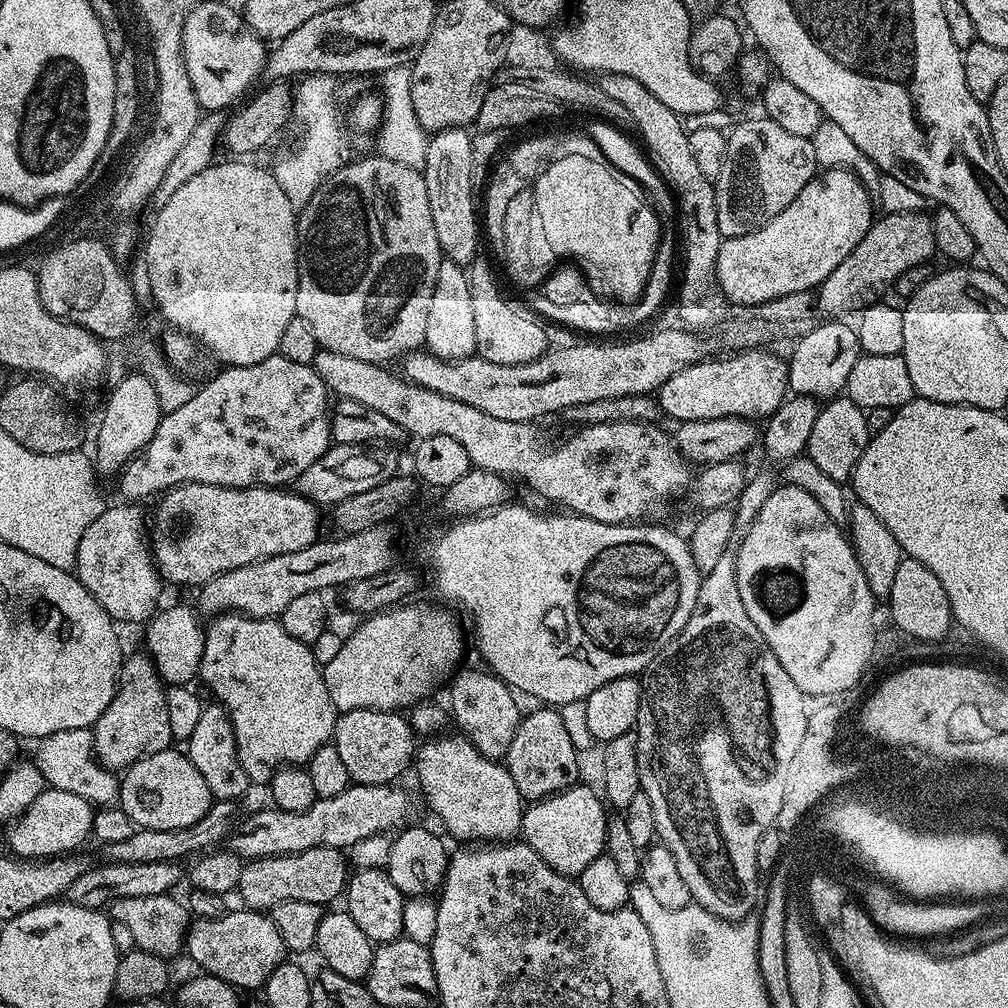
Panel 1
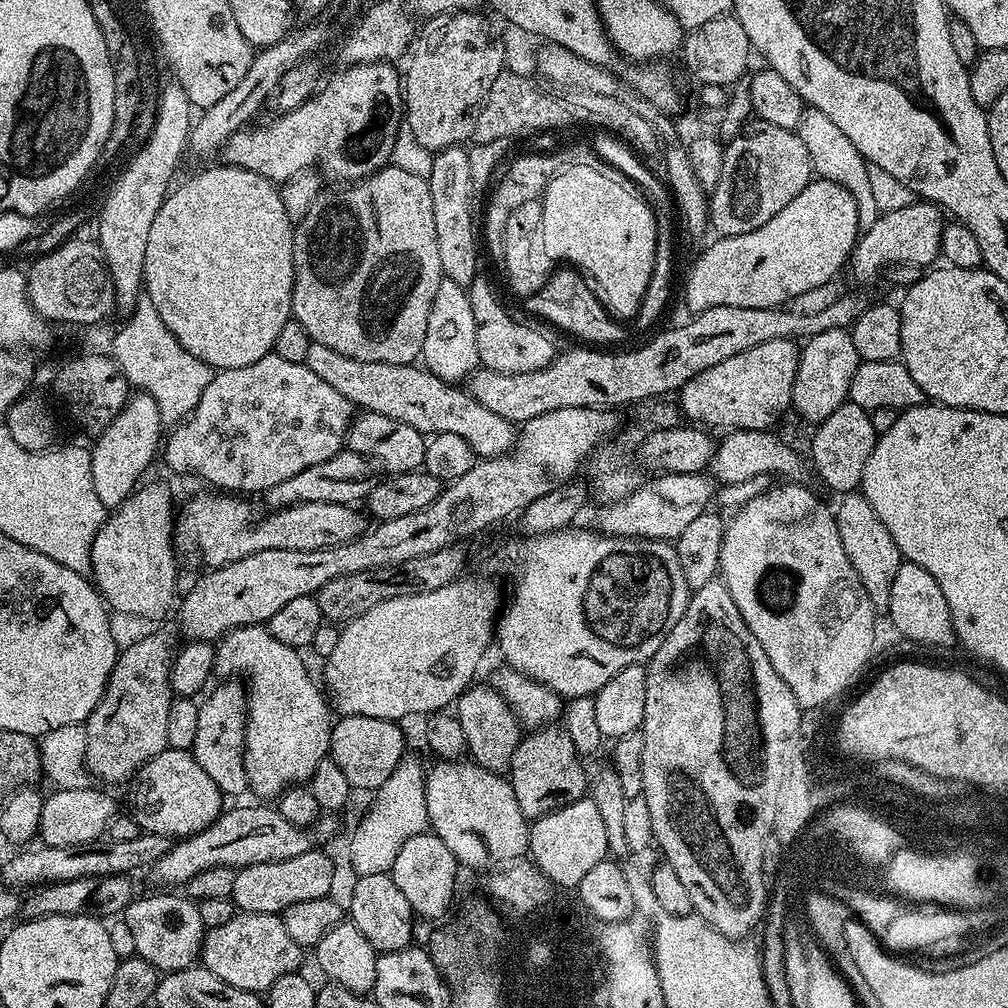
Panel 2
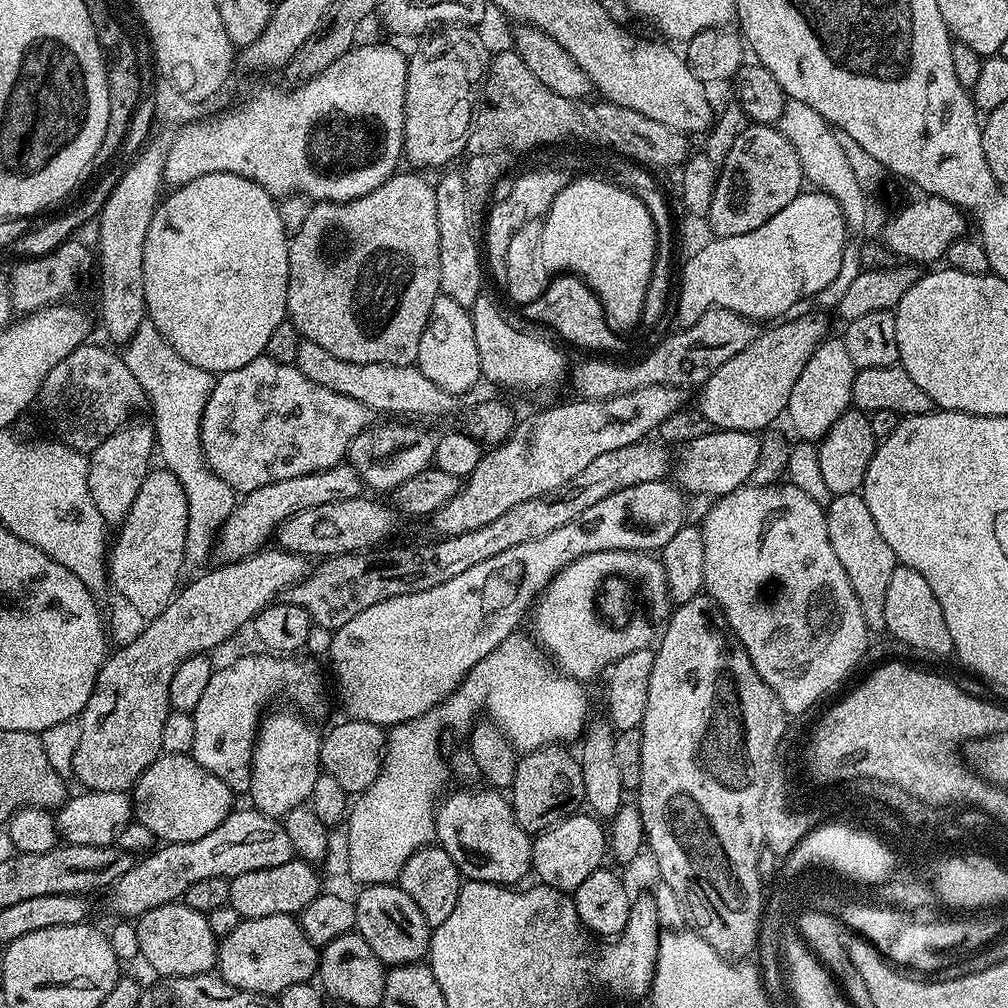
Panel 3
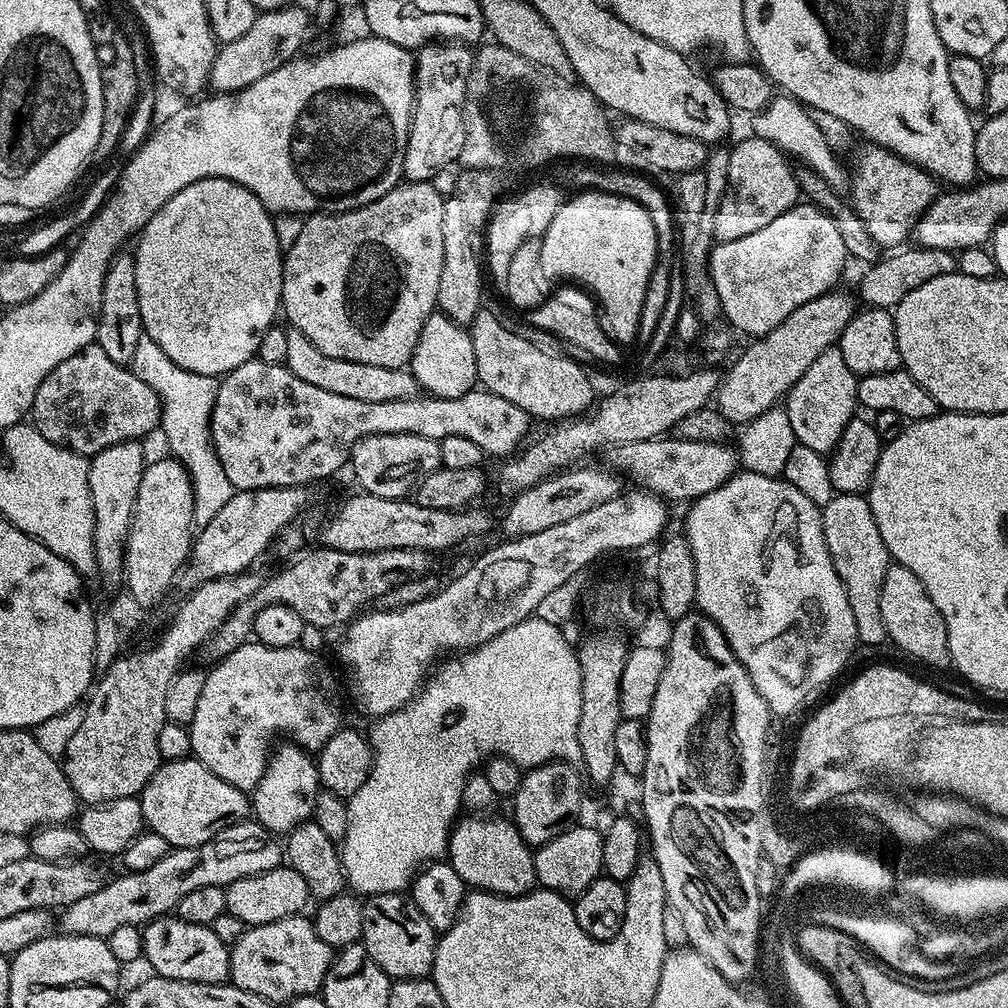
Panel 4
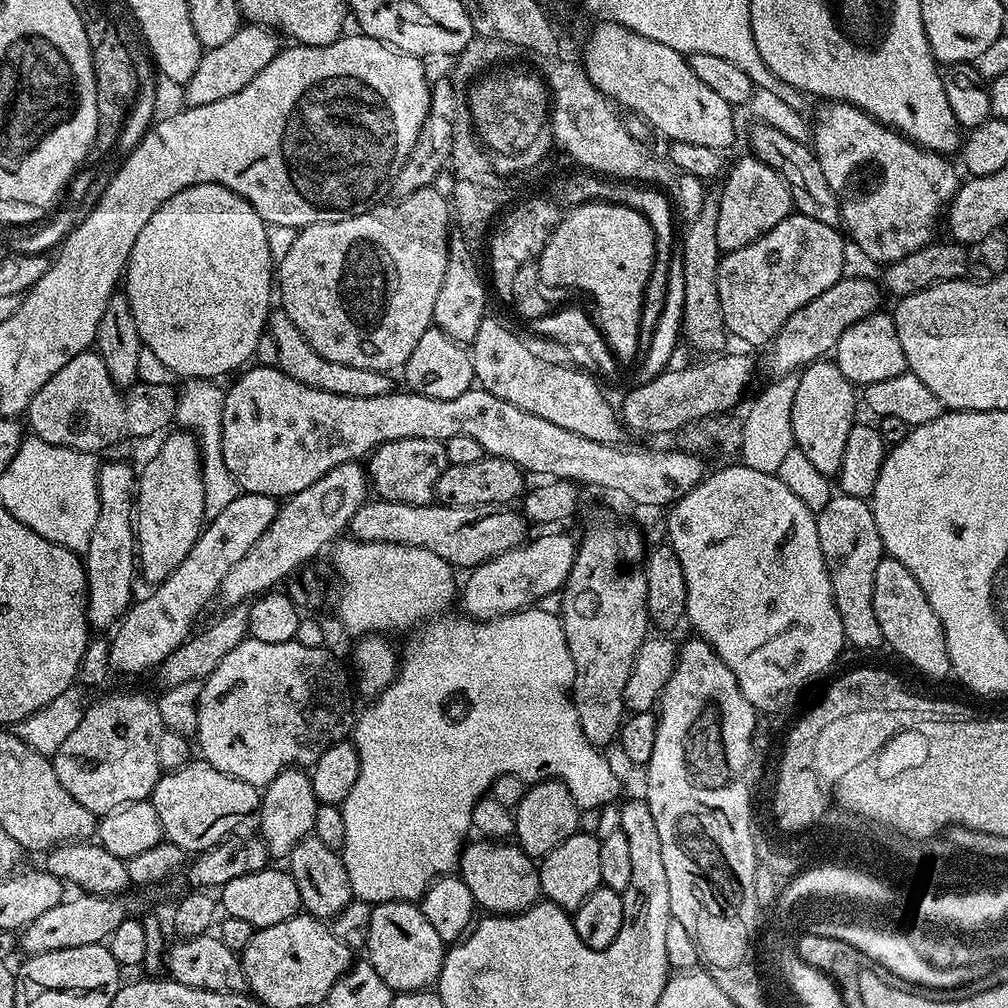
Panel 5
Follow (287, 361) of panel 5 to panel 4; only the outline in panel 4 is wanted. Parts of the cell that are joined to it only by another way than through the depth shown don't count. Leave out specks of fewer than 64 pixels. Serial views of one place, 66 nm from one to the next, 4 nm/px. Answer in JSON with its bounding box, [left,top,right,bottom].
[284,327,417,402]

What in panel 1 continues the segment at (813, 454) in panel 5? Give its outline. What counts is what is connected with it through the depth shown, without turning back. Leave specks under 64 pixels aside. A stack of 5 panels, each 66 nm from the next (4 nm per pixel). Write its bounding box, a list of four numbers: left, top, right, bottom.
[787,318,862,402]

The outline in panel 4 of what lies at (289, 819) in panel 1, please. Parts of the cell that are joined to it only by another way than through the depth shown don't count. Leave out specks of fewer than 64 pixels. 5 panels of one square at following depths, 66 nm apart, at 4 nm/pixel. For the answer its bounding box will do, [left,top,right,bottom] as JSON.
[58,819,286,938]

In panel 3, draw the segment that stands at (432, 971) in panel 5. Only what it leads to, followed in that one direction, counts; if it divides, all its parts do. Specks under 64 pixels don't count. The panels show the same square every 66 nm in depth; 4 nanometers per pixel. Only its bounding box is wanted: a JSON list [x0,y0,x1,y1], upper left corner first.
[354,883,432,966]

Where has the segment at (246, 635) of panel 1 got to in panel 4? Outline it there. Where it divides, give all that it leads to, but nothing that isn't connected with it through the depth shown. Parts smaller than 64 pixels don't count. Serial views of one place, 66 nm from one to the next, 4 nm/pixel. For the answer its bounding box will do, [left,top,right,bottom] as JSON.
[250,742,320,834]

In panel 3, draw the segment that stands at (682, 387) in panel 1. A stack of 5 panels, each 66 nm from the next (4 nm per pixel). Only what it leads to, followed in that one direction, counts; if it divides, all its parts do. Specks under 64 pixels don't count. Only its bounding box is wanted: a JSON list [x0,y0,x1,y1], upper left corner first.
[698,310,829,433]

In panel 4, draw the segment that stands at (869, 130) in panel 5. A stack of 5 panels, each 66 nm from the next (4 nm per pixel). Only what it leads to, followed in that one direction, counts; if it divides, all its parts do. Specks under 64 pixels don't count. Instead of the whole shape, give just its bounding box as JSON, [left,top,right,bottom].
[850,146,938,250]

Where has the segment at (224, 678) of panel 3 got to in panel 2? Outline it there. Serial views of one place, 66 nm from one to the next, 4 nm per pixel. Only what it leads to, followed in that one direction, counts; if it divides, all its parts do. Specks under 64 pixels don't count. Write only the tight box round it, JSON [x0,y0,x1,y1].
[190,682,249,798]

